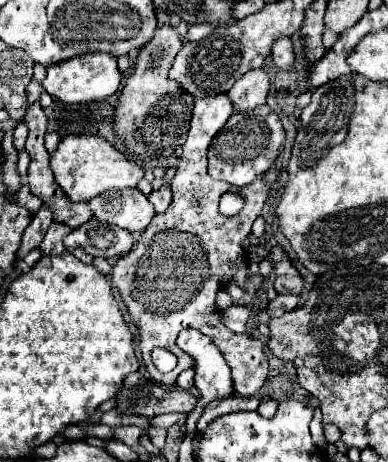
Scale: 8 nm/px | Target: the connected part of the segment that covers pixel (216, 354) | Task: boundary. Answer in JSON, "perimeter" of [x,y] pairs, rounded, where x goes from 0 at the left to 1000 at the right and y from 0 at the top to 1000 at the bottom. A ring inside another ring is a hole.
{"perimeter":[[[469,712],[454,747],[500,777],[500,803],[505,803],[500,833],[515,846],[521,864],[510,881],[490,894],[479,929],[505,933],[505,911],[521,898],[521,885],[562,859],[598,855],[593,794],[577,781],[567,755],[552,747],[552,738],[510,712]]]}

